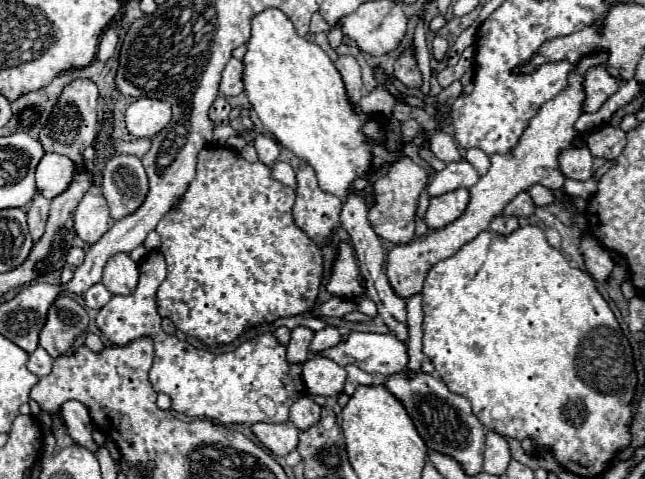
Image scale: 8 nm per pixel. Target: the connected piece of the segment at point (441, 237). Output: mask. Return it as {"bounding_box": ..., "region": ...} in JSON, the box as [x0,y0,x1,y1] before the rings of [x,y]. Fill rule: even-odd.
{"bounding_box":[387,54,607,300],"region":[[[593,54],[593,56],[585,56],[581,58],[581,62],[577,64],[577,68],[571,72],[569,76],[569,86],[551,102],[545,102],[539,110],[539,114],[529,122],[527,130],[523,132],[519,144],[505,156],[491,156],[491,168],[485,176],[481,176],[481,180],[469,188],[471,200],[463,212],[463,216],[459,216],[455,222],[447,224],[441,230],[433,230],[431,234],[425,234],[423,238],[415,238],[409,244],[399,244],[395,246],[389,254],[387,254],[387,280],[393,288],[393,292],[407,300],[413,294],[419,294],[423,290],[423,280],[429,272],[431,266],[435,266],[439,260],[451,258],[463,244],[471,242],[479,232],[489,228],[491,218],[495,218],[497,214],[503,212],[503,208],[519,194],[529,190],[535,184],[541,184],[549,190],[559,190],[569,202],[573,200],[573,196],[563,192],[563,184],[565,184],[565,174],[559,168],[559,154],[563,150],[567,150],[573,140],[577,138],[577,130],[575,120],[581,116],[581,104],[583,104],[583,74],[589,66],[595,64],[603,64],[607,60],[607,54]]]}

